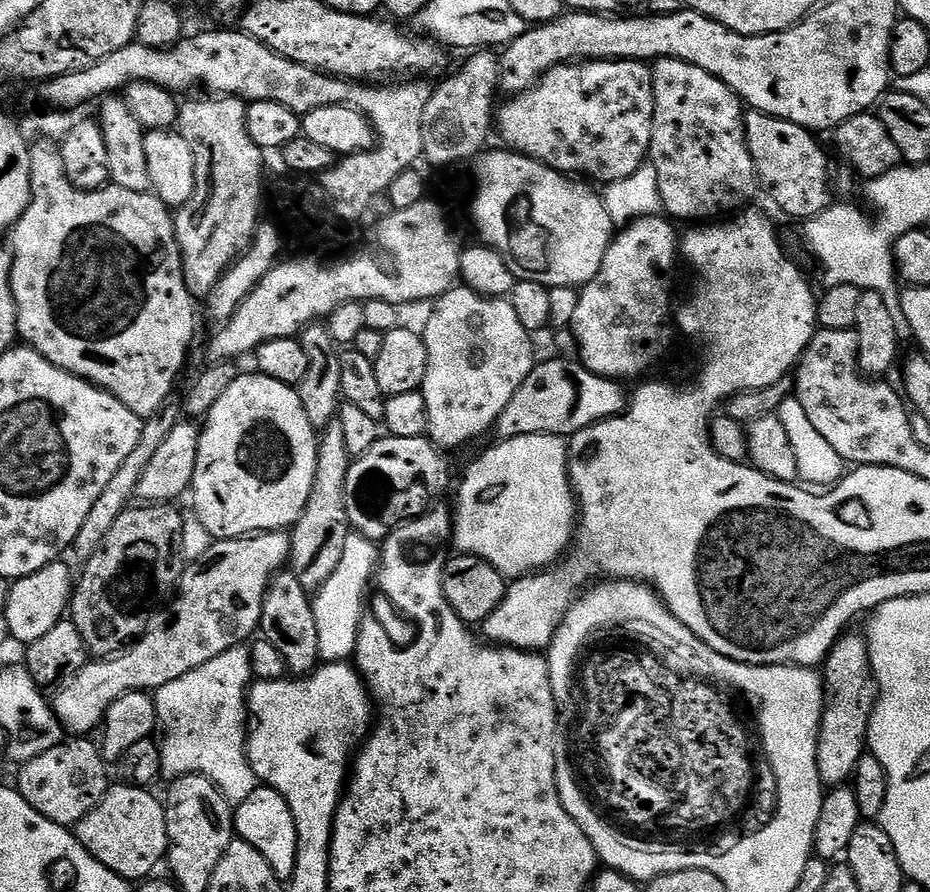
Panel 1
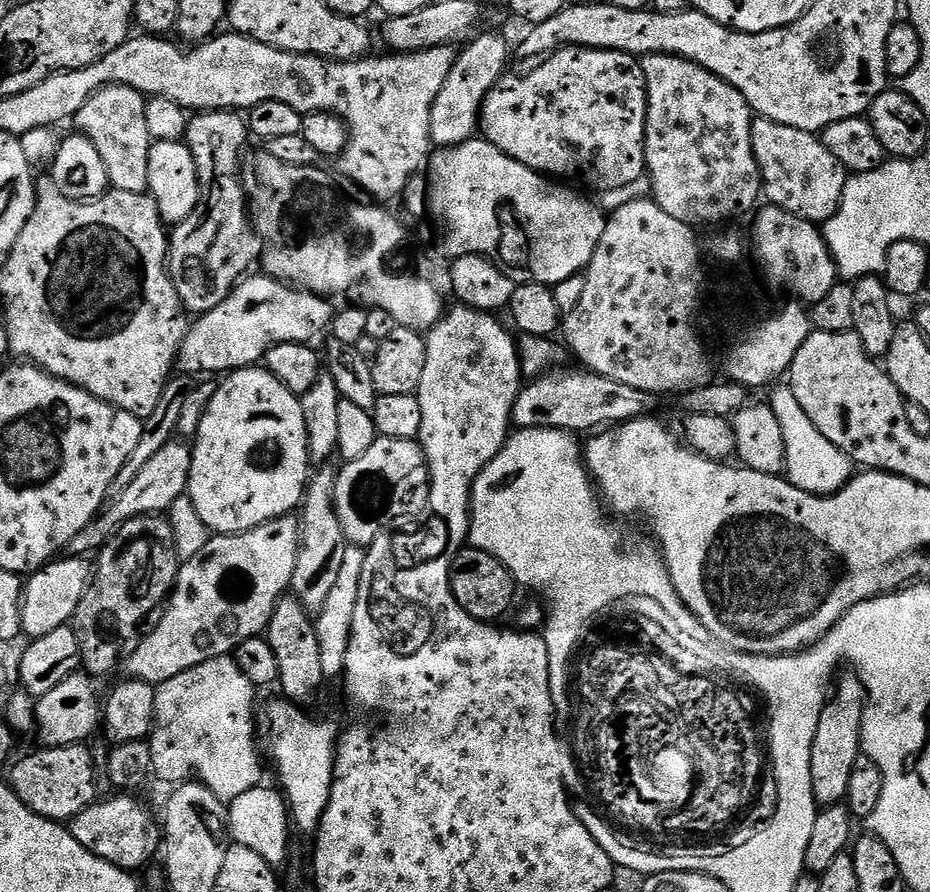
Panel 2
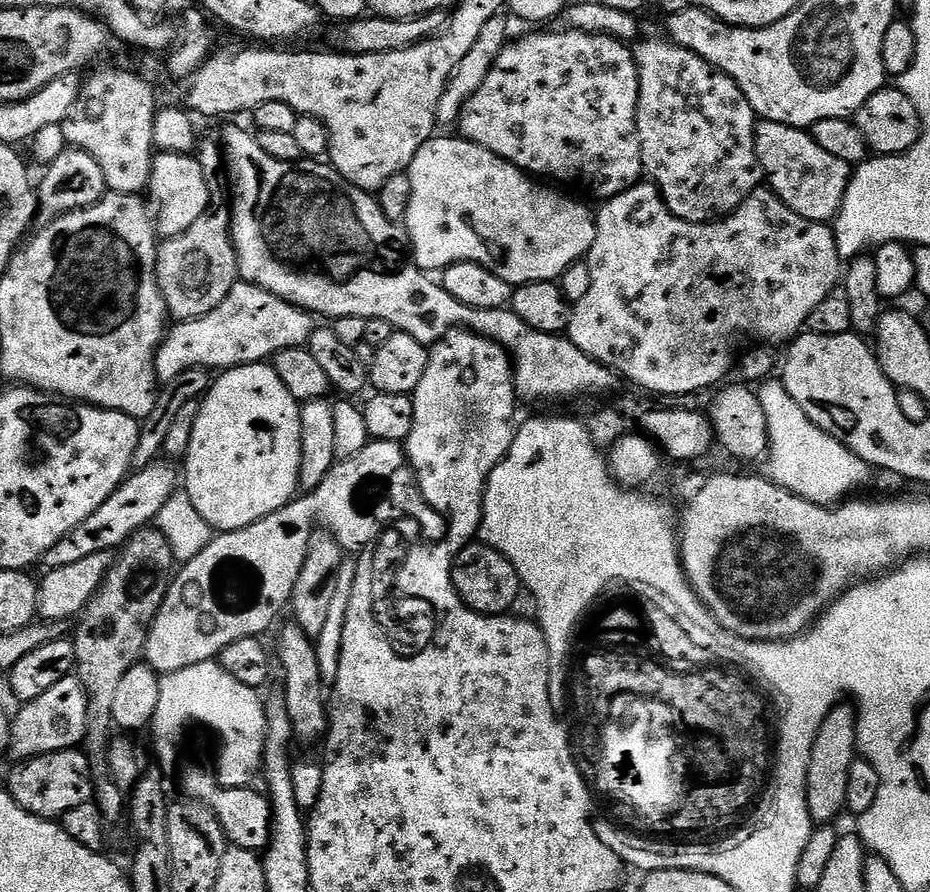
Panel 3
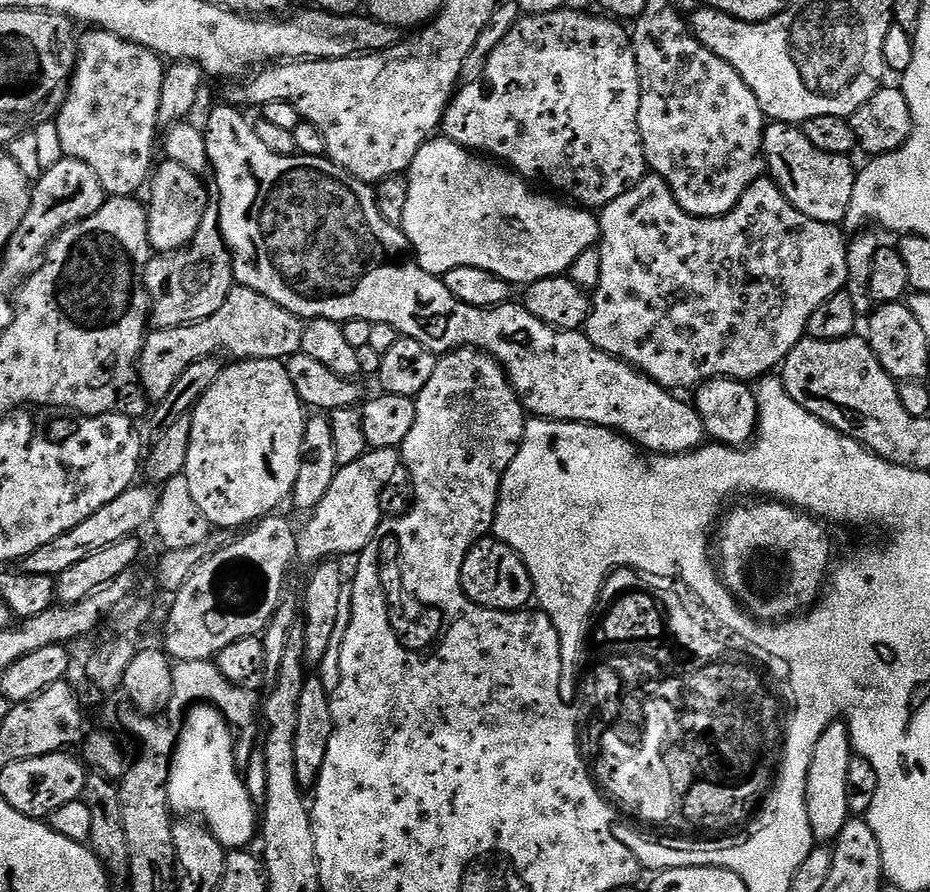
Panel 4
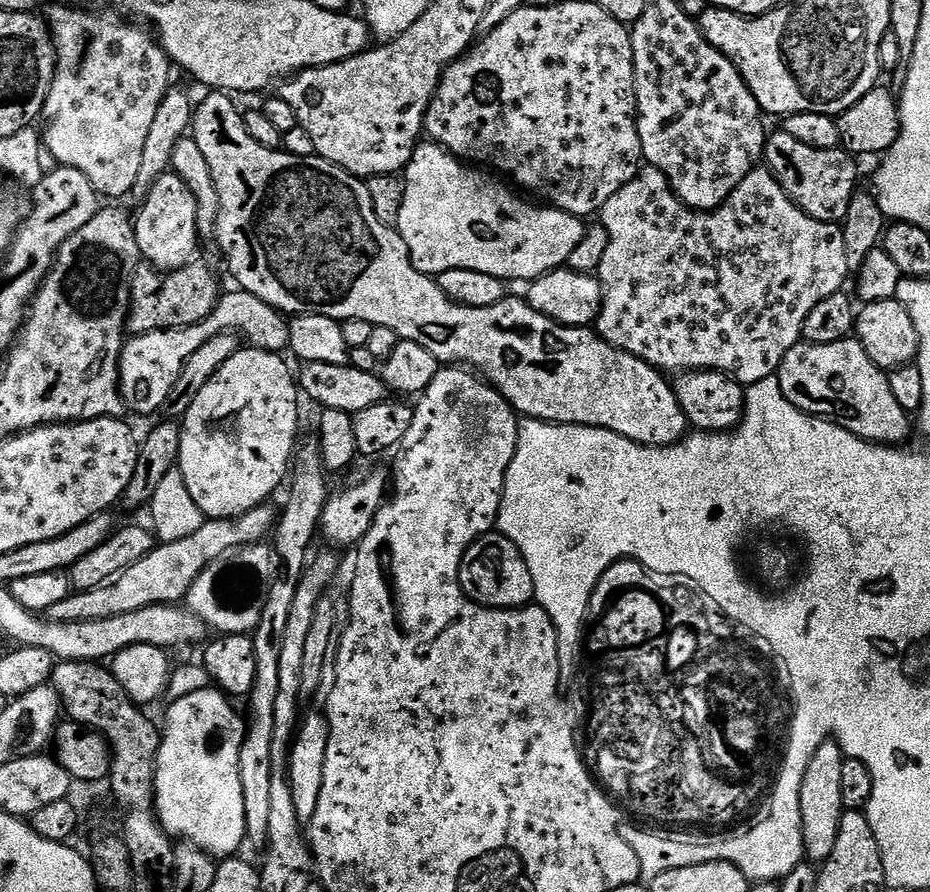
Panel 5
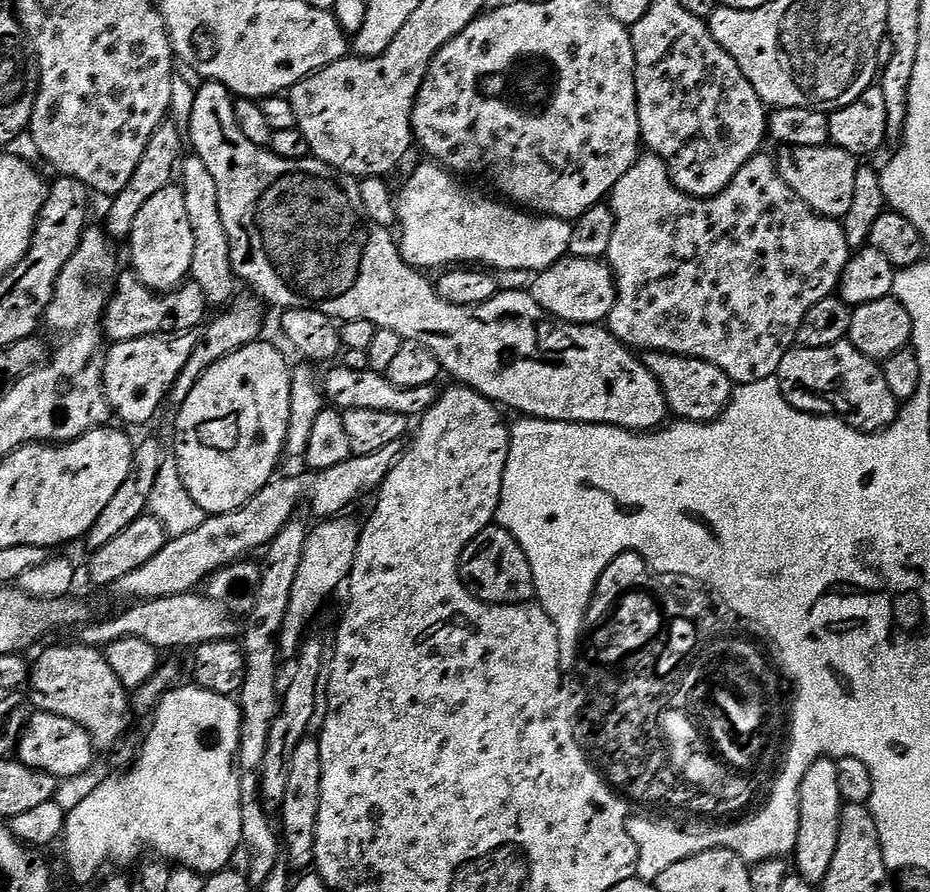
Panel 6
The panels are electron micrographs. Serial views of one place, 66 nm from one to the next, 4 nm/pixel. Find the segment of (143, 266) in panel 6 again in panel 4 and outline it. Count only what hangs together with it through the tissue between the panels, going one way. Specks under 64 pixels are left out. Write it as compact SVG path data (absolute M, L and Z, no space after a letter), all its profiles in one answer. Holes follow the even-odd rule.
M165 159L164 165L157 167L150 177L150 189L152 197L146 200L148 209L148 241L153 253L163 254L165 252L177 252L179 248L184 248L198 234L198 226L202 222L202 214L208 209L210 197L204 189L204 184L199 175L186 170L184 166L178 166L178 162Z

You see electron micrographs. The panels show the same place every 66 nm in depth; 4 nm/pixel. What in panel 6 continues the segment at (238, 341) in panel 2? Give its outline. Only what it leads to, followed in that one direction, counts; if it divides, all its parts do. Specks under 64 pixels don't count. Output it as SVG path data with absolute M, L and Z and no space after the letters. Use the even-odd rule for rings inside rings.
M196 332L115 341L104 355L104 393L113 413L128 424L150 423L169 399L178 376L194 354L197 341Z

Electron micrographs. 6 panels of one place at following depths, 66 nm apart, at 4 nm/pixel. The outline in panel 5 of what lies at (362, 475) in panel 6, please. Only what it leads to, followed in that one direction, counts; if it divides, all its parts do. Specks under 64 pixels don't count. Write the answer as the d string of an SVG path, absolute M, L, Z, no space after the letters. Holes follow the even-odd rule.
M265 502L246 514L225 520L205 519L204 525L196 533L189 534L179 542L157 543L150 554L142 558L142 562L134 562L134 566L130 566L115 580L103 584L101 588L92 588L89 592L73 591L71 596L62 598L62 602L50 606L47 619L53 624L90 622L98 618L114 618L118 614L130 614L155 604L179 605L187 597L190 586L215 560L251 544L263 544L273 535L278 519L278 508L274 505Z

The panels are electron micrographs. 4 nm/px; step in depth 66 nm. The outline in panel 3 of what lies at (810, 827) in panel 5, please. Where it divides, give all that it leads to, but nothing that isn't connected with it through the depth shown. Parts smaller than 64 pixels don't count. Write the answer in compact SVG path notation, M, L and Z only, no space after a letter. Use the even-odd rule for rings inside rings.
M851 703L835 704L826 714L814 746L810 750L810 766L806 774L806 802L813 825L828 826L839 812L845 811L846 778L850 775L850 762L858 759L856 743L856 710Z

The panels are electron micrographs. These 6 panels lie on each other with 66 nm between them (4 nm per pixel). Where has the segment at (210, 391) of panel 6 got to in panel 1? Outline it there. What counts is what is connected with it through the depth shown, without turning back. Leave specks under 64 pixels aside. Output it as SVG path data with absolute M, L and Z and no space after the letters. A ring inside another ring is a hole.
M259 374L252 376L237 375L236 381L222 393L222 398L214 402L214 406L203 417L200 428L200 441L198 442L198 462L194 466L194 478L190 489L194 514L210 530L213 541L239 540L241 536L251 536L261 532L278 532L291 529L298 522L302 510L306 510L306 502L310 499L310 490L314 490L314 470L318 466L318 429L310 426L310 418L306 418L306 410L302 410L299 391L291 384L274 382L274 378L266 378Z

